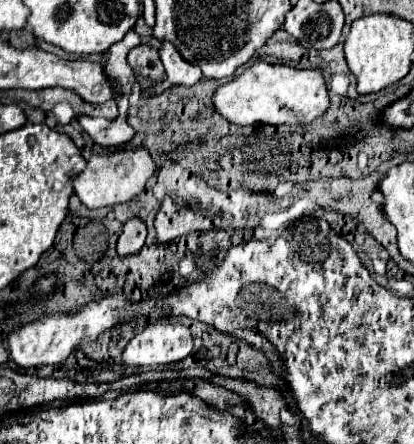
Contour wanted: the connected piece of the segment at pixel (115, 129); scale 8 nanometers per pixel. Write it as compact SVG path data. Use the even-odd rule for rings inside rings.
M120 113L118 119L102 119L102 117L78 117L82 129L94 139L94 143L104 147L118 147L128 143L134 137L134 129L128 125L126 115Z

